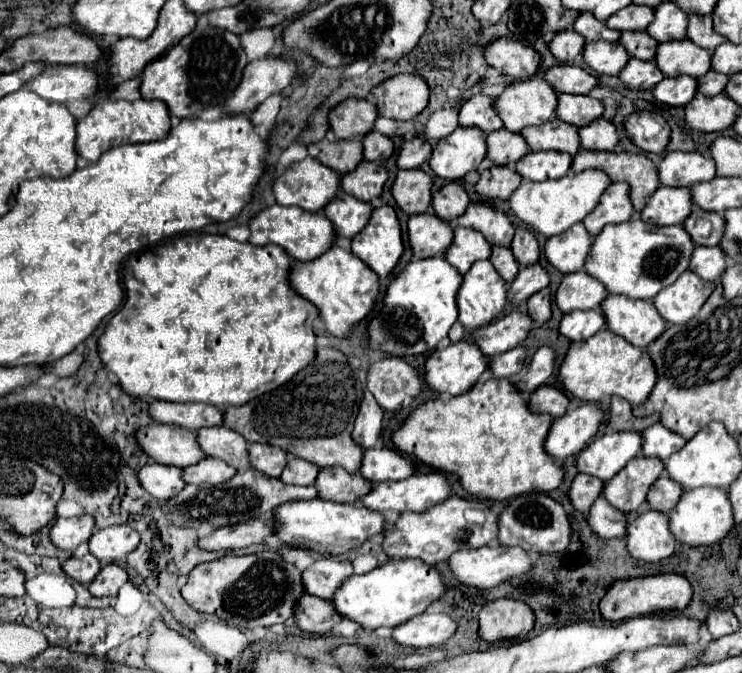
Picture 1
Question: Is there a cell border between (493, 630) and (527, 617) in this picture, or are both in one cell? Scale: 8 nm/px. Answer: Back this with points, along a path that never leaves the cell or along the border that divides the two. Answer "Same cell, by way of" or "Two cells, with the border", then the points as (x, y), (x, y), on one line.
Same cell, by way of (512, 626)

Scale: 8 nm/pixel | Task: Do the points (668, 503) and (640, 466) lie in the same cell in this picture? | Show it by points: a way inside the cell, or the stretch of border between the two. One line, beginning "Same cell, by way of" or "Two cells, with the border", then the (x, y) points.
Two cells, with the border (646, 501), (646, 496), (649, 492), (649, 489), (651, 488), (651, 485), (662, 474), (664, 474)

